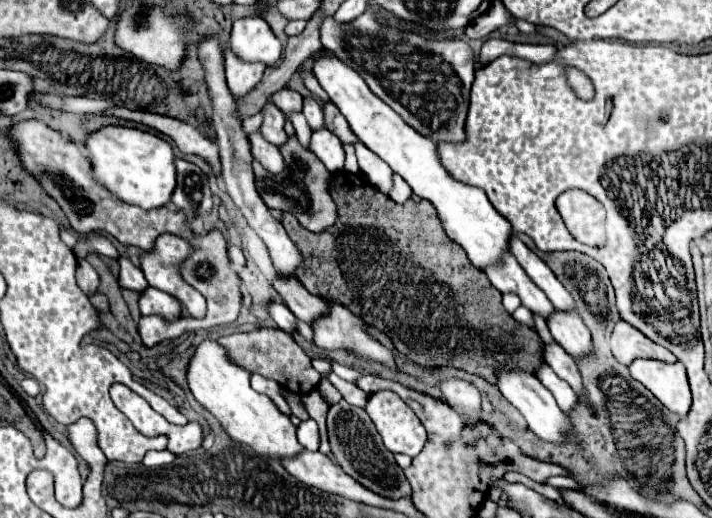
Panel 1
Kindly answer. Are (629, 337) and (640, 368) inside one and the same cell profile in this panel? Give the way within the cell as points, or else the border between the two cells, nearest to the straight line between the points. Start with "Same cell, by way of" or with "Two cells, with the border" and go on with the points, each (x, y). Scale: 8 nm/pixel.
Two cells, with the border (629, 366), (633, 361), (635, 361), (635, 359), (640, 358), (656, 359), (659, 361), (664, 361), (665, 363), (676, 363), (678, 360)

